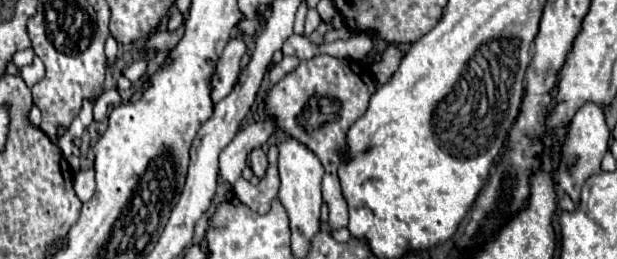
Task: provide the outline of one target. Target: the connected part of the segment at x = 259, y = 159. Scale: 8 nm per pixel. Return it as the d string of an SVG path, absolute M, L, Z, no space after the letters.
M255 148L255 150L251 150L249 160L251 160L251 170L255 172L255 176L263 178L265 170L267 170L267 156L265 156L265 152L261 148Z

